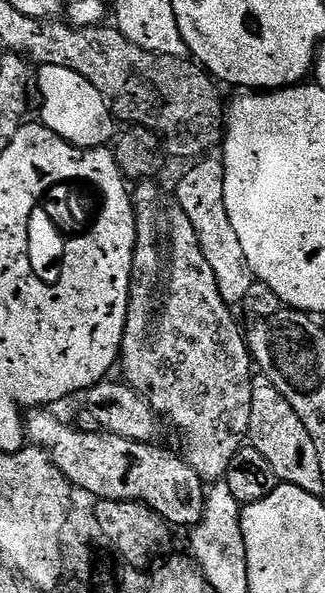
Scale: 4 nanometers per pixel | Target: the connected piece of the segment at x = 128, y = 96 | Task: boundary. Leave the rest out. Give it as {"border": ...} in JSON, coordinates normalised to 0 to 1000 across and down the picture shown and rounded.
{"border":[[[111,32],[108,34],[108,96],[105,105],[120,110],[188,110],[200,116],[225,116],[225,123],[249,123],[249,130],[262,130],[262,137],[274,137],[274,143],[286,143],[286,150],[298,150],[298,157],[311,157],[311,164],[323,164],[323,170],[335,177],[342,192],[354,196],[369,209],[400,211],[406,214],[443,214],[458,218],[477,228],[486,228],[517,263],[542,261],[551,268],[588,268],[575,272],[609,272],[652,260],[649,253],[671,250],[686,239],[692,226],[692,174],[686,180],[686,167],[674,162],[680,152],[677,142],[665,138],[646,120],[628,116],[609,105],[591,103],[585,98],[560,99],[557,96],[508,96],[495,89],[458,89],[458,83],[434,83],[434,76],[409,76],[409,69],[397,69],[366,54],[366,47],[351,42],[295,42],[289,46],[246,46],[194,39],[182,32]]]}

